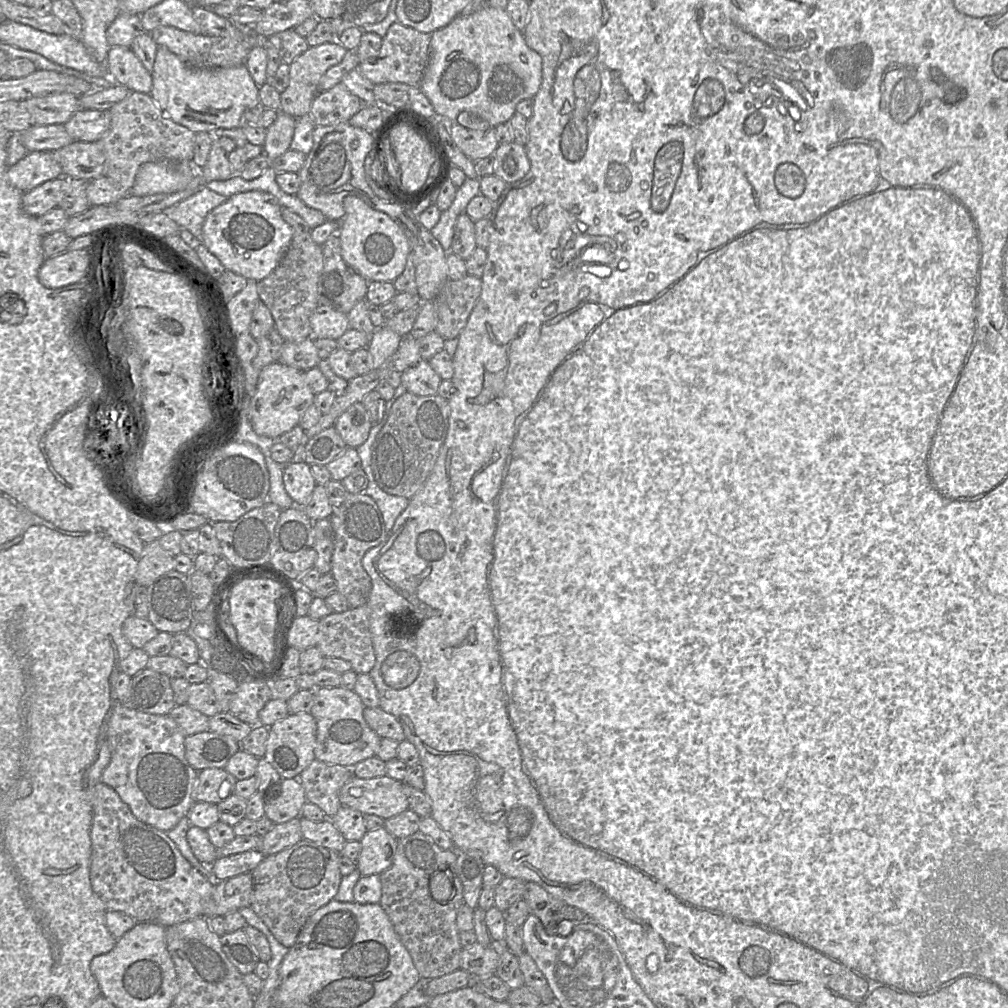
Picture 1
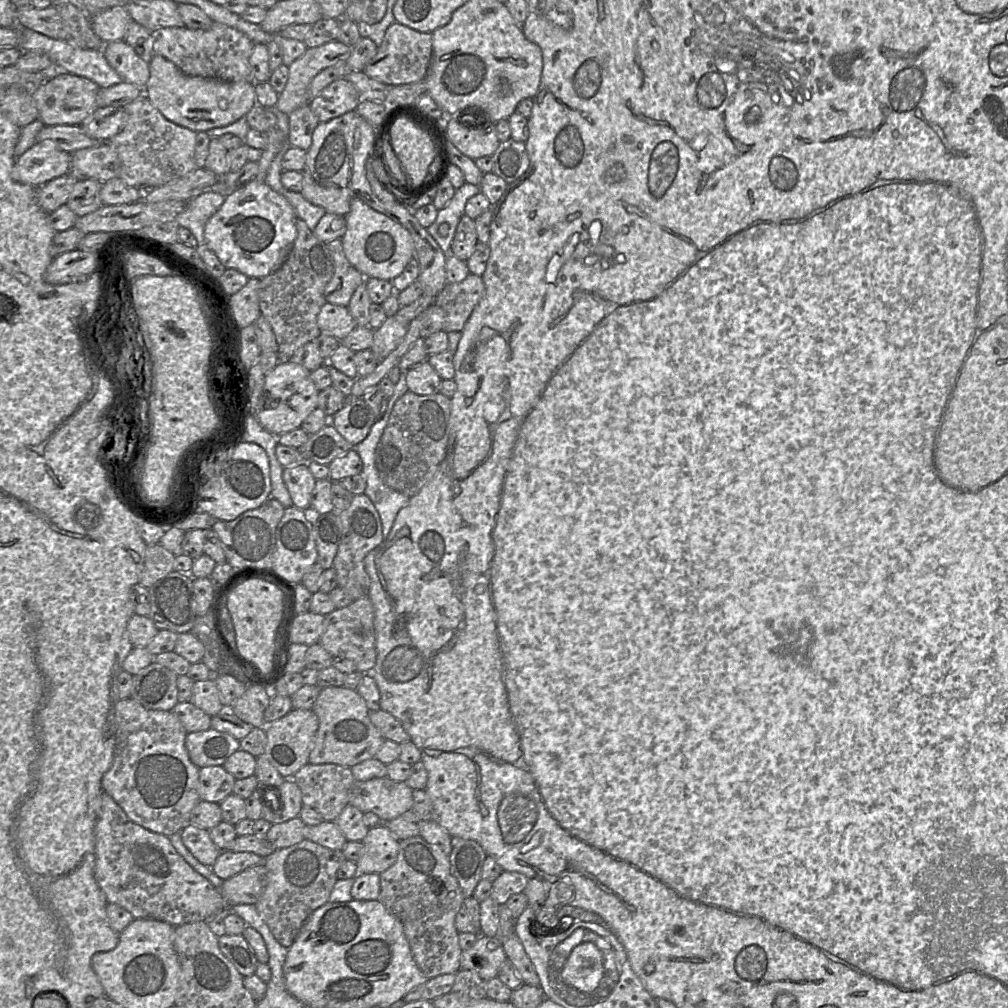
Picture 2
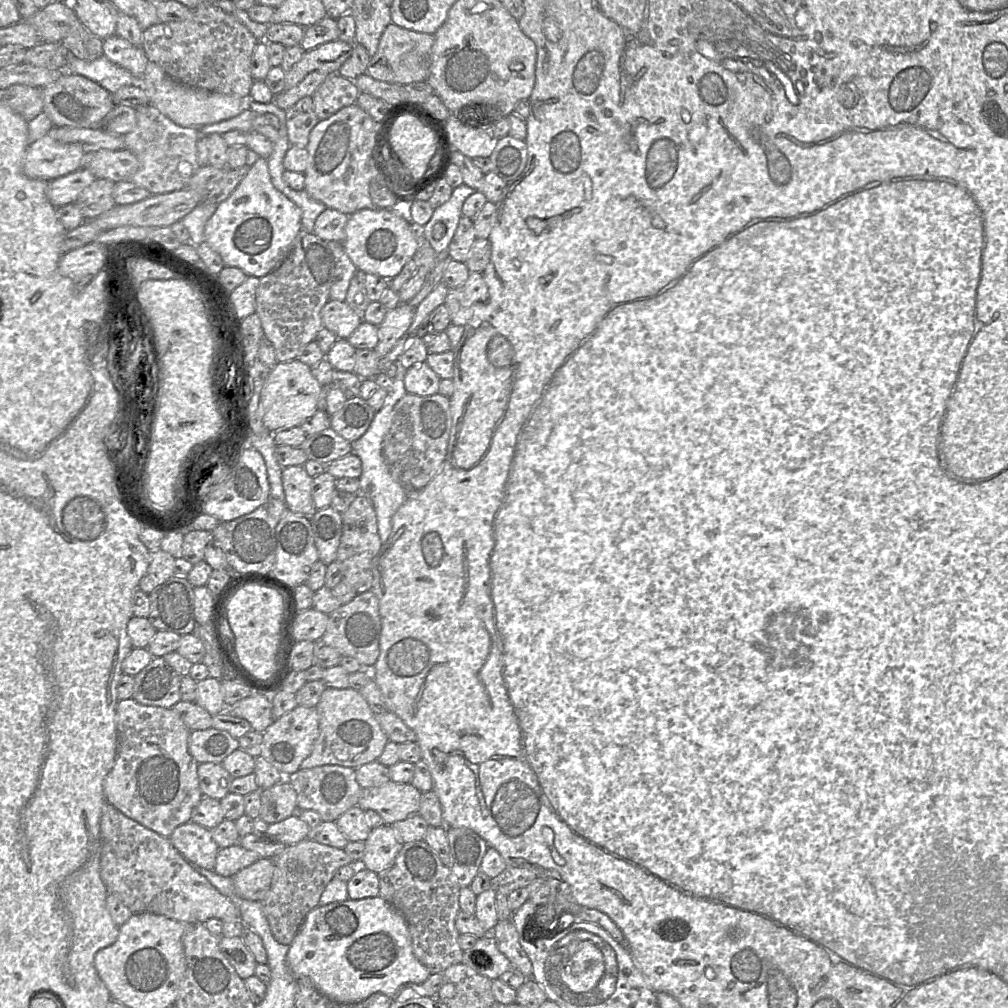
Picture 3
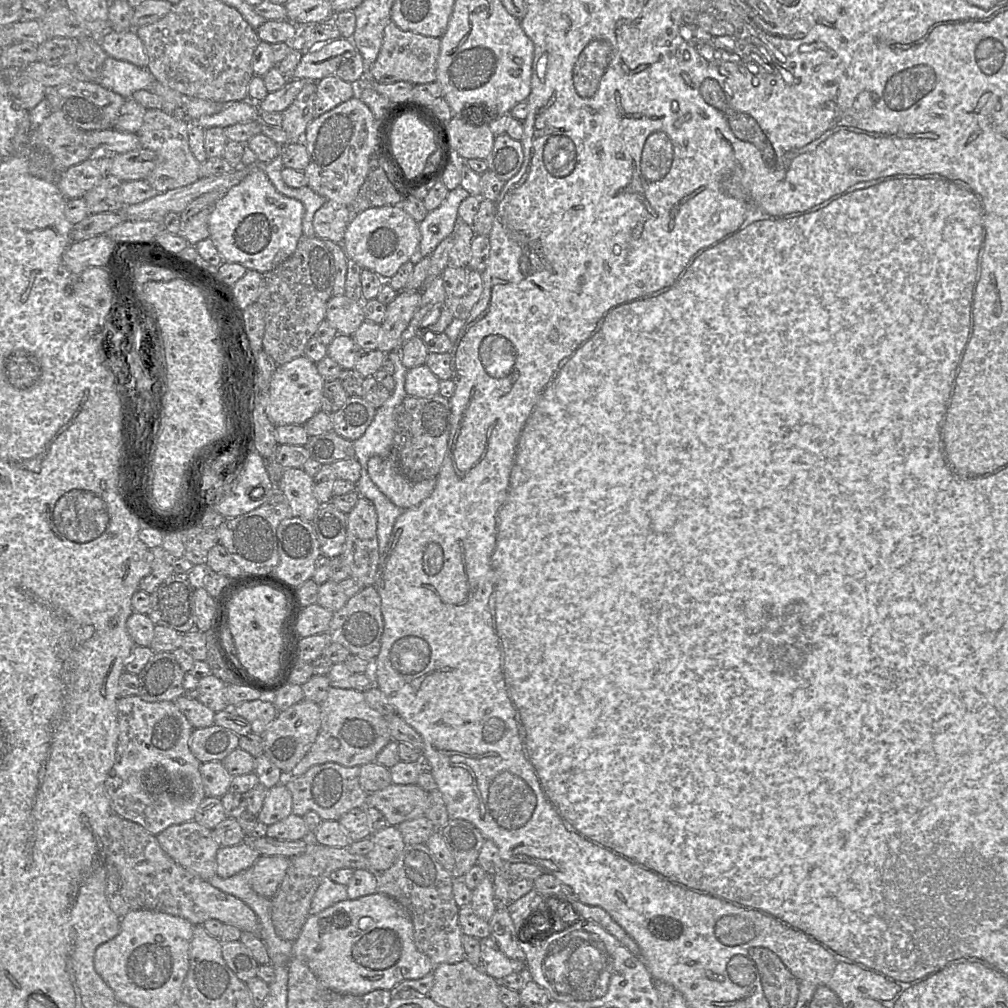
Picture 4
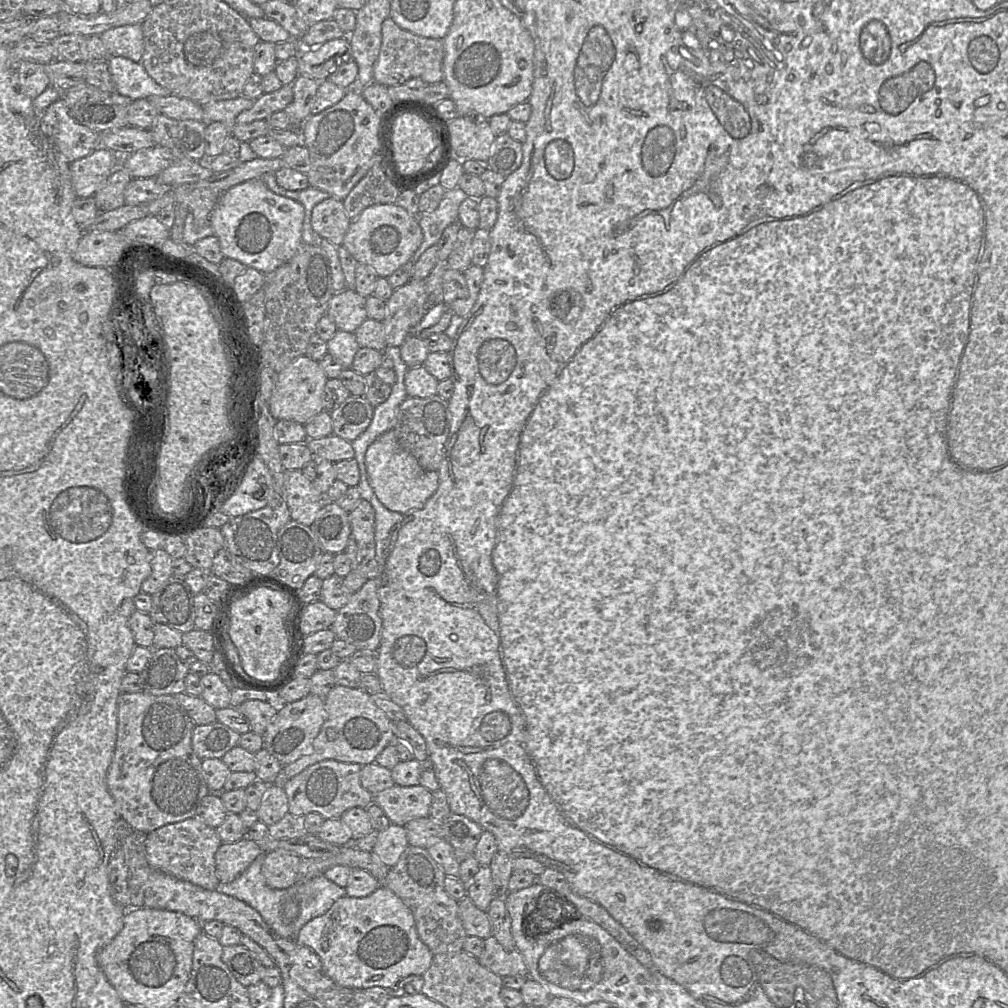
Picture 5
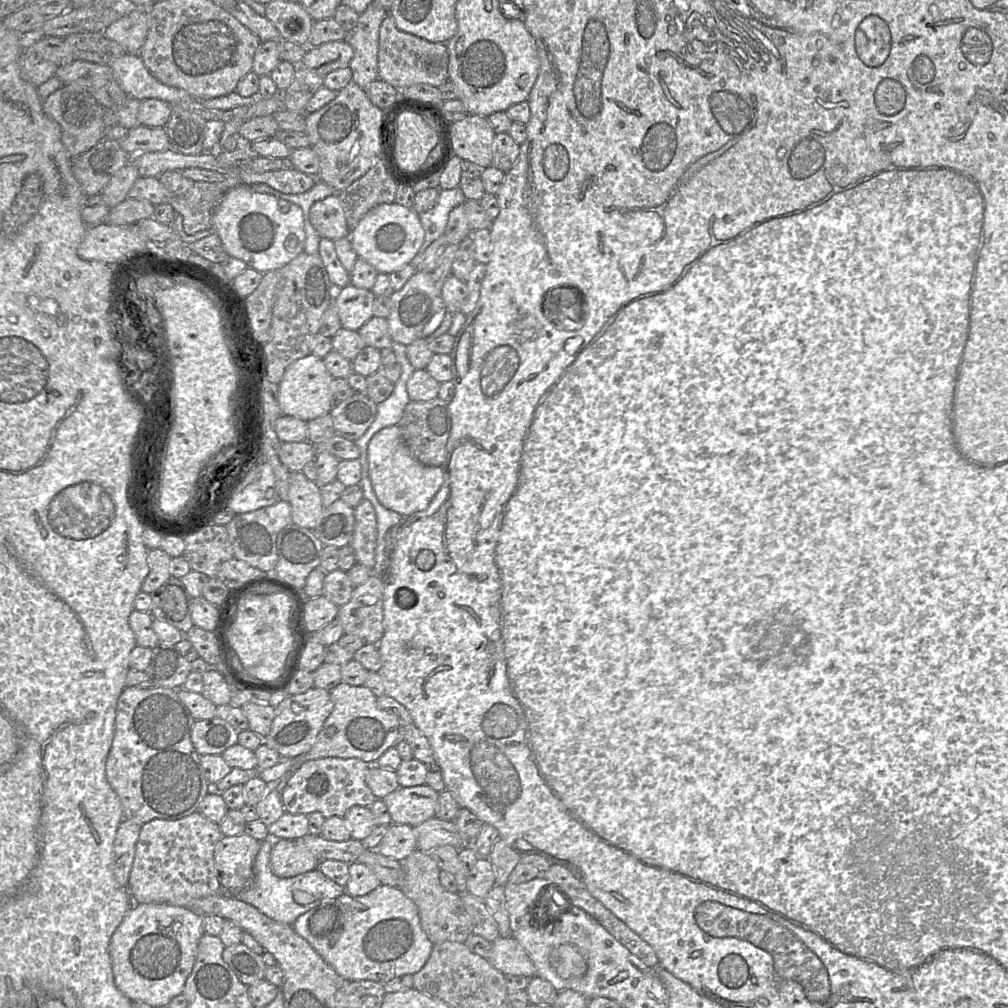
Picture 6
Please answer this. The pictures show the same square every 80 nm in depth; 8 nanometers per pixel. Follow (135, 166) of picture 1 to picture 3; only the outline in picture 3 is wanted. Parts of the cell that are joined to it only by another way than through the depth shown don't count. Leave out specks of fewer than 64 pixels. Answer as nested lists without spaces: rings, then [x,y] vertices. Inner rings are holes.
[[[151,104],[135,109],[136,125],[131,132],[123,135],[125,149],[134,153],[140,163],[130,181],[147,189],[151,195],[184,189],[200,168],[196,149],[198,129],[177,125]]]

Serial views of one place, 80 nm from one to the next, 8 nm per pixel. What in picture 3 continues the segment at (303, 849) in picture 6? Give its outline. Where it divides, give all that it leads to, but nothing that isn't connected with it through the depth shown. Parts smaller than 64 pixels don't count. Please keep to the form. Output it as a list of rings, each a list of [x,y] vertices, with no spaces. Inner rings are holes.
[[[260,857],[232,877],[236,895],[242,899],[261,902],[269,892],[273,874],[273,859]]]

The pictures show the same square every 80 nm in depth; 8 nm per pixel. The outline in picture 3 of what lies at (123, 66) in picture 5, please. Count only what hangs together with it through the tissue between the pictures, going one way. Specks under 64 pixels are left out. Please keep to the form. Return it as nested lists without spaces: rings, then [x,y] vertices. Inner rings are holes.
[[[69,52],[65,72],[84,76],[111,94],[122,86],[141,84],[141,78],[111,62],[104,54],[93,61],[87,61],[79,59]]]

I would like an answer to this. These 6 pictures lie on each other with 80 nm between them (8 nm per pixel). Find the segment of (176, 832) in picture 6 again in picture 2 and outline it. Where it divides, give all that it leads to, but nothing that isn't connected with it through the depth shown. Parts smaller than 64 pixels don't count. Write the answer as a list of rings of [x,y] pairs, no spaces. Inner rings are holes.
[[[189,824],[182,829],[181,838],[200,863],[212,867],[222,850],[212,841],[209,830]]]

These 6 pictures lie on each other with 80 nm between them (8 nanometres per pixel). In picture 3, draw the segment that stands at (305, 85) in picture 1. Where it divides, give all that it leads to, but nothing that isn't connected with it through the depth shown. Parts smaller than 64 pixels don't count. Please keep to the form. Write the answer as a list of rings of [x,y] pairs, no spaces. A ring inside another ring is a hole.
[[[337,39],[304,52],[301,60],[286,73],[285,89],[296,86],[311,72],[337,73],[350,57],[353,46],[354,43]]]

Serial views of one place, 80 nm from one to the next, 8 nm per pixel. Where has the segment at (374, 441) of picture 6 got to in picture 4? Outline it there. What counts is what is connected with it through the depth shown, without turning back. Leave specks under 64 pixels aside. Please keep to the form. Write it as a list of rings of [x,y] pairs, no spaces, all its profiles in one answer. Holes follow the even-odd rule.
[[[374,455],[370,457],[367,470],[372,482],[401,509],[419,505],[432,493],[436,485],[436,478],[412,481],[405,477],[393,456]]]

